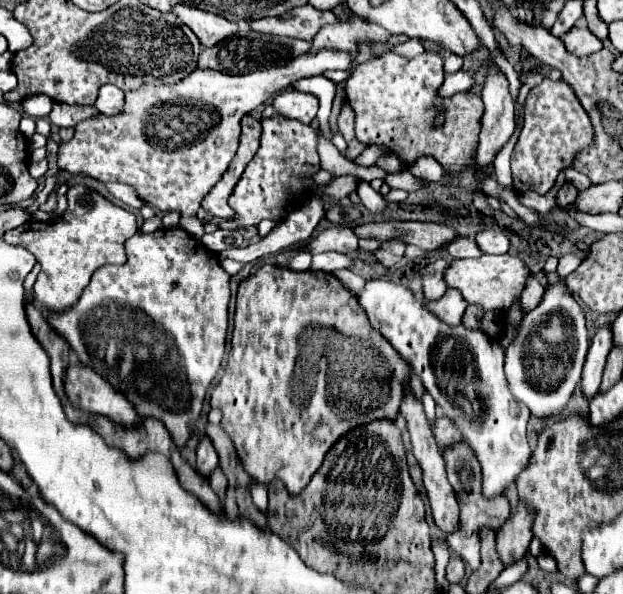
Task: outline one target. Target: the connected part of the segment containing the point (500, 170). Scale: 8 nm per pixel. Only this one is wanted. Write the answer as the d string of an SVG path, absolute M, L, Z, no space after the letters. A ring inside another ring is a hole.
M521 112L521 122L518 125L512 134L512 137L509 139L508 143L501 149L500 153L498 153L496 159L494 160L494 170L495 176L498 182L509 189L512 189L512 172L511 172L511 155L515 144L518 141L518 137L520 135L520 131L524 125L524 112Z

